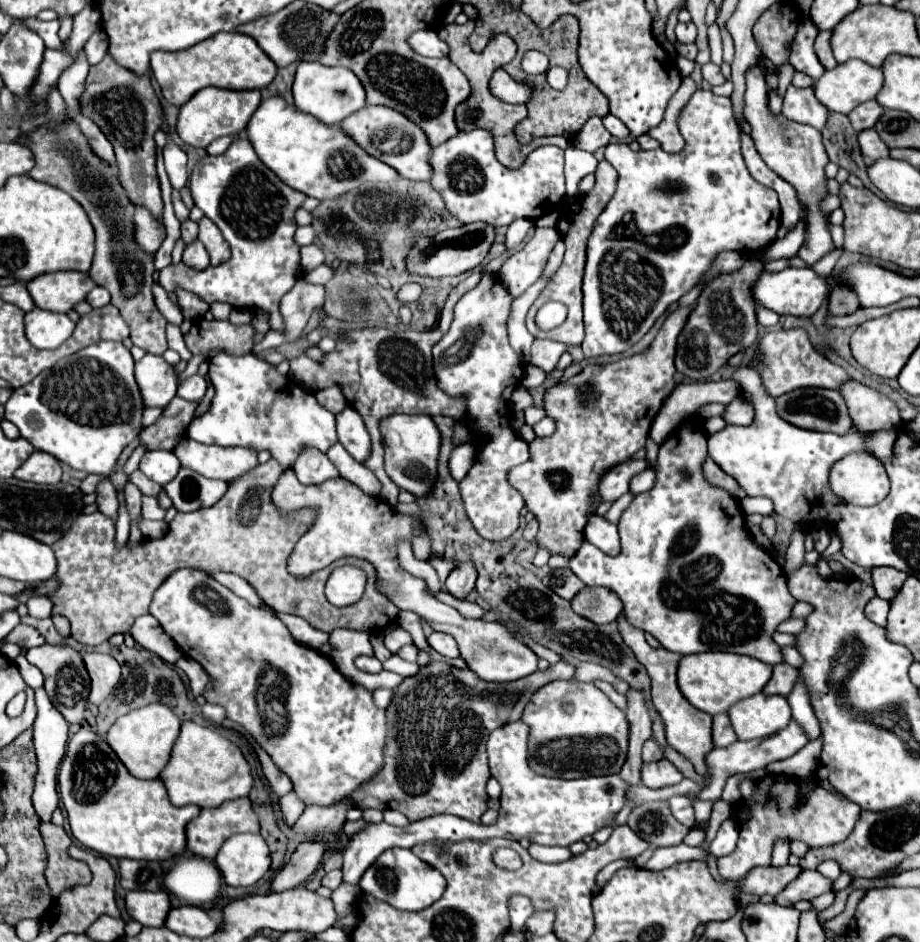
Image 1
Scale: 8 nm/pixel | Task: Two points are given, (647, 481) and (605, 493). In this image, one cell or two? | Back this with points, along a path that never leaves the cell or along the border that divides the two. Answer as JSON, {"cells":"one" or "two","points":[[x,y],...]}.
{"cells":"two","points":[[629,491],[631,480],[637,474],[639,474],[639,472],[647,470],[648,465]]}

